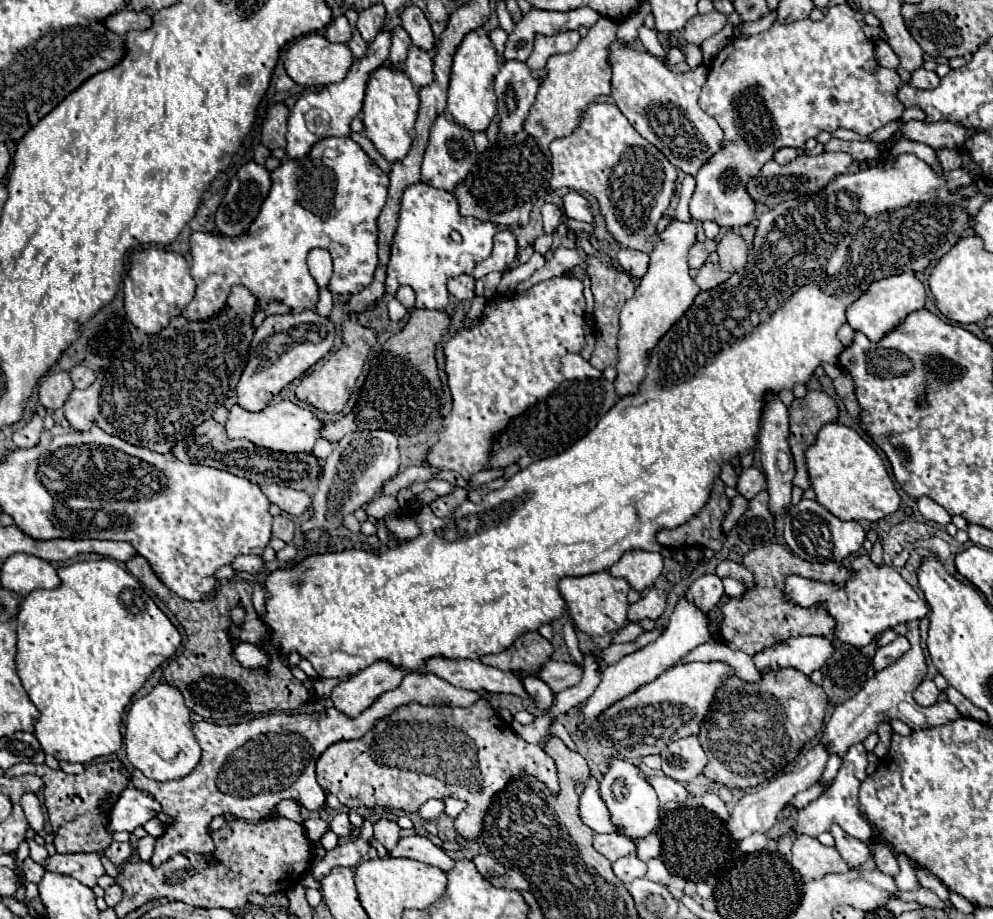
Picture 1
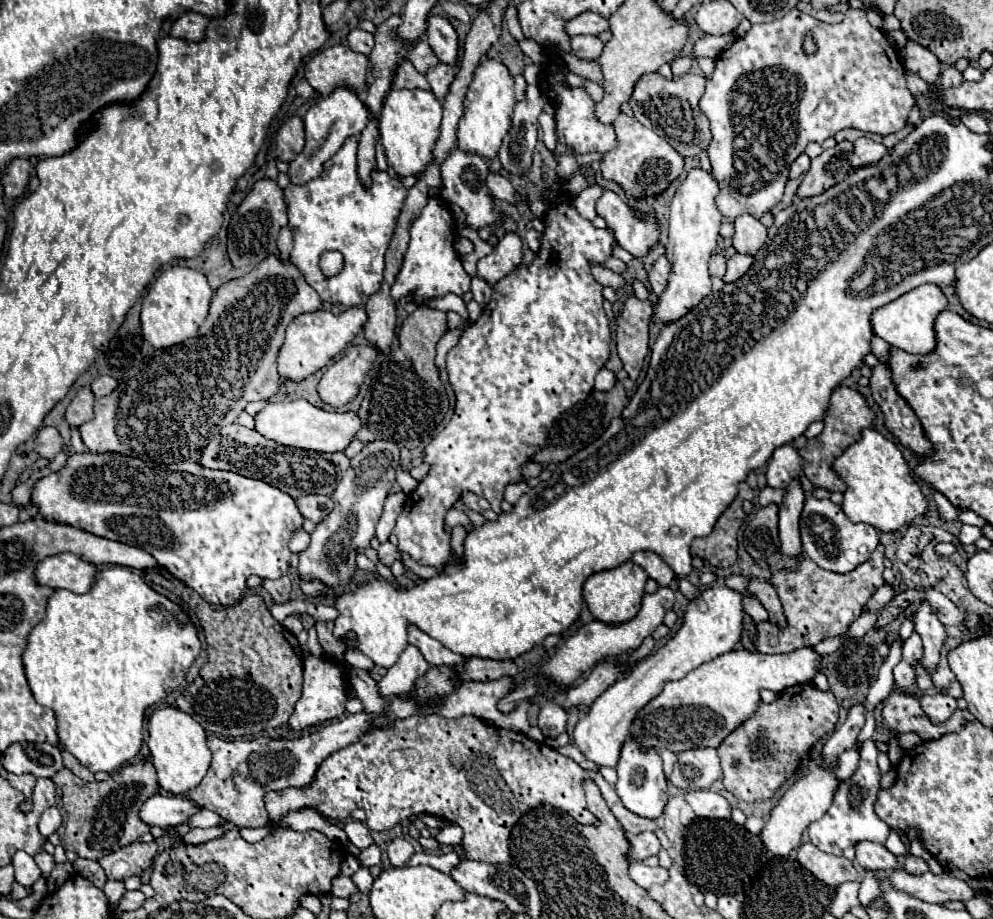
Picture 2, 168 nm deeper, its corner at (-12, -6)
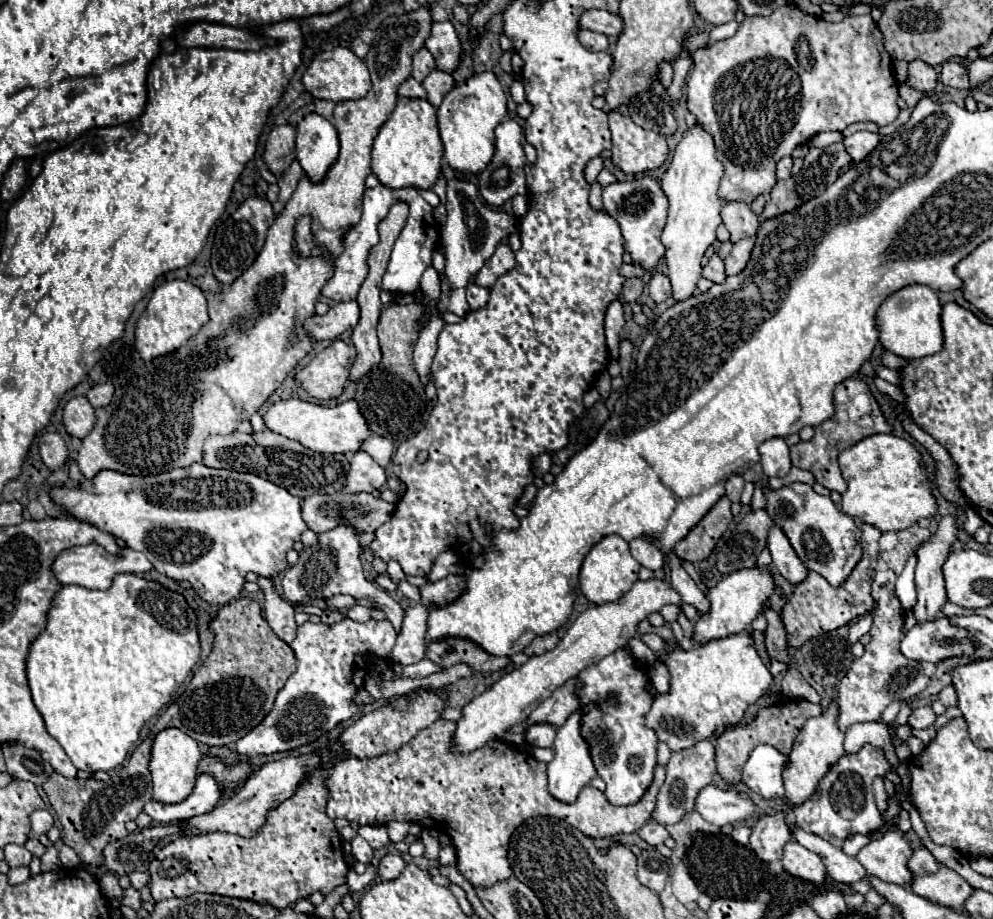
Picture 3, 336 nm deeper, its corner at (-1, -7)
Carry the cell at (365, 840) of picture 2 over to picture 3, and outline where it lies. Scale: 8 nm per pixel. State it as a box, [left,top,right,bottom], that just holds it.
[352,836,374,864]

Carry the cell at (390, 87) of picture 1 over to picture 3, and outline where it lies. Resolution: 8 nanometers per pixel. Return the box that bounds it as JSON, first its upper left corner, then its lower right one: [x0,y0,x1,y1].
[372,98,442,190]

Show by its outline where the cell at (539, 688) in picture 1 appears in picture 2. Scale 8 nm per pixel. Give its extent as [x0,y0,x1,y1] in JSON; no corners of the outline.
[539,699,567,739]

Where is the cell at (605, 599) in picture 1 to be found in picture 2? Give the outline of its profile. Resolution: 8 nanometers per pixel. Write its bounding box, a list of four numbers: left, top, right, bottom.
[583,561,647,623]

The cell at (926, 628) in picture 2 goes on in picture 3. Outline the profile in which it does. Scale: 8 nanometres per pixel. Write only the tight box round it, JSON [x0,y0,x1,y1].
[914,514,958,622]

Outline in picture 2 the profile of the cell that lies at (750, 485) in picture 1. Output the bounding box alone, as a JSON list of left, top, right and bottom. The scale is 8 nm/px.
[767,445,801,489]

